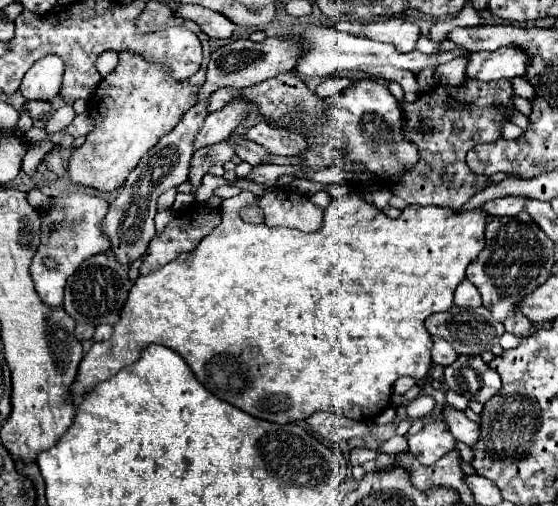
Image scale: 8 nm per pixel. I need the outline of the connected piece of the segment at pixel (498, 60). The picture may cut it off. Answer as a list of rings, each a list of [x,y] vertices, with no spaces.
[[[505,45],[499,47],[497,51],[473,53],[465,75],[475,77],[479,81],[513,79],[513,77],[523,77],[529,65],[531,57],[523,49],[519,49],[517,45]]]

